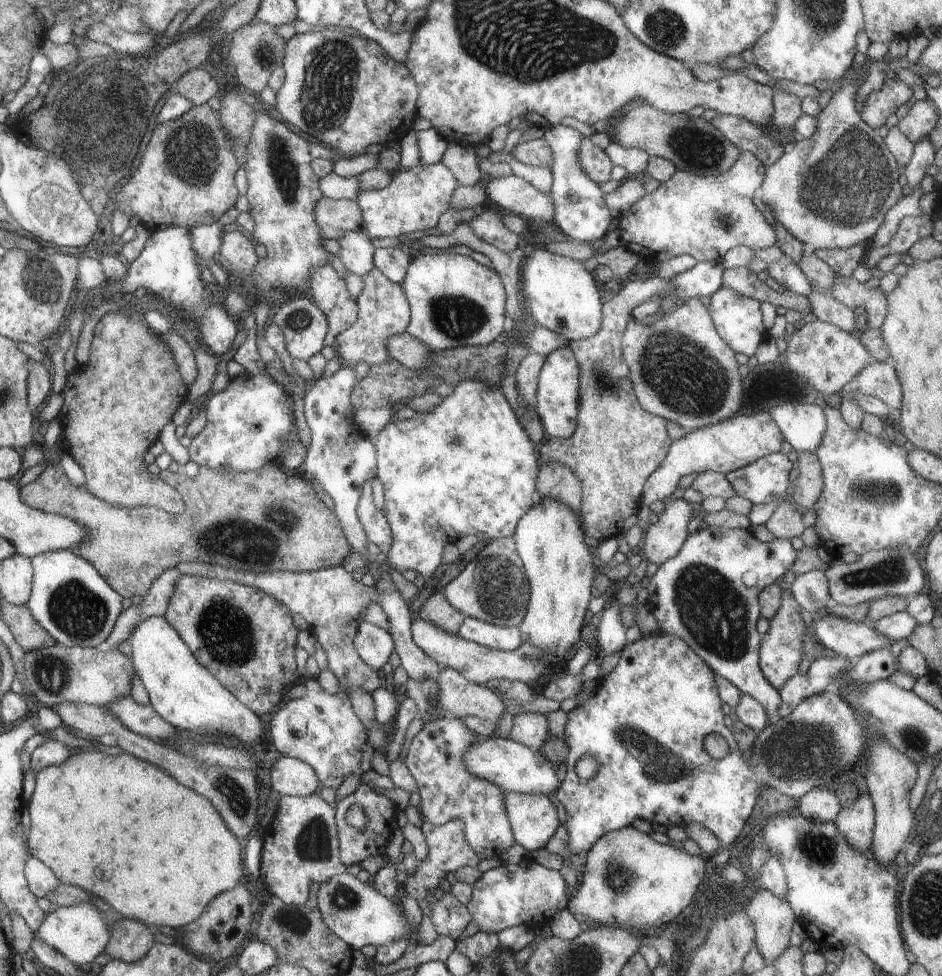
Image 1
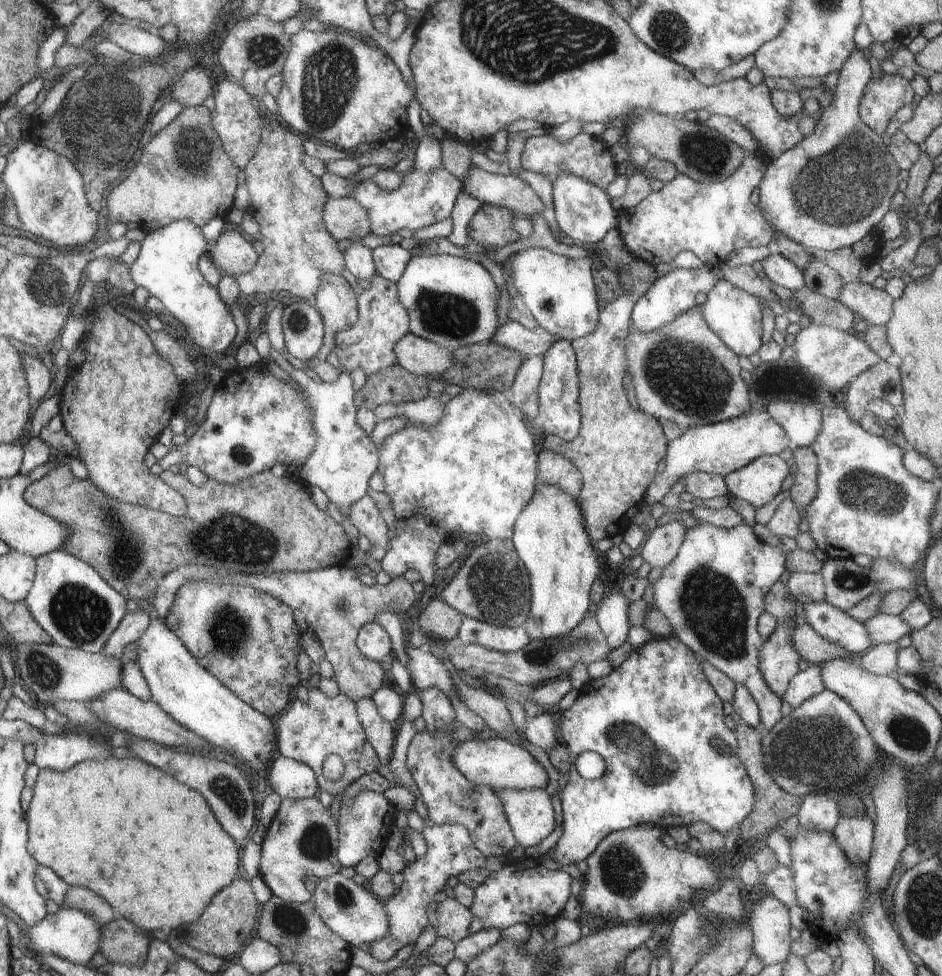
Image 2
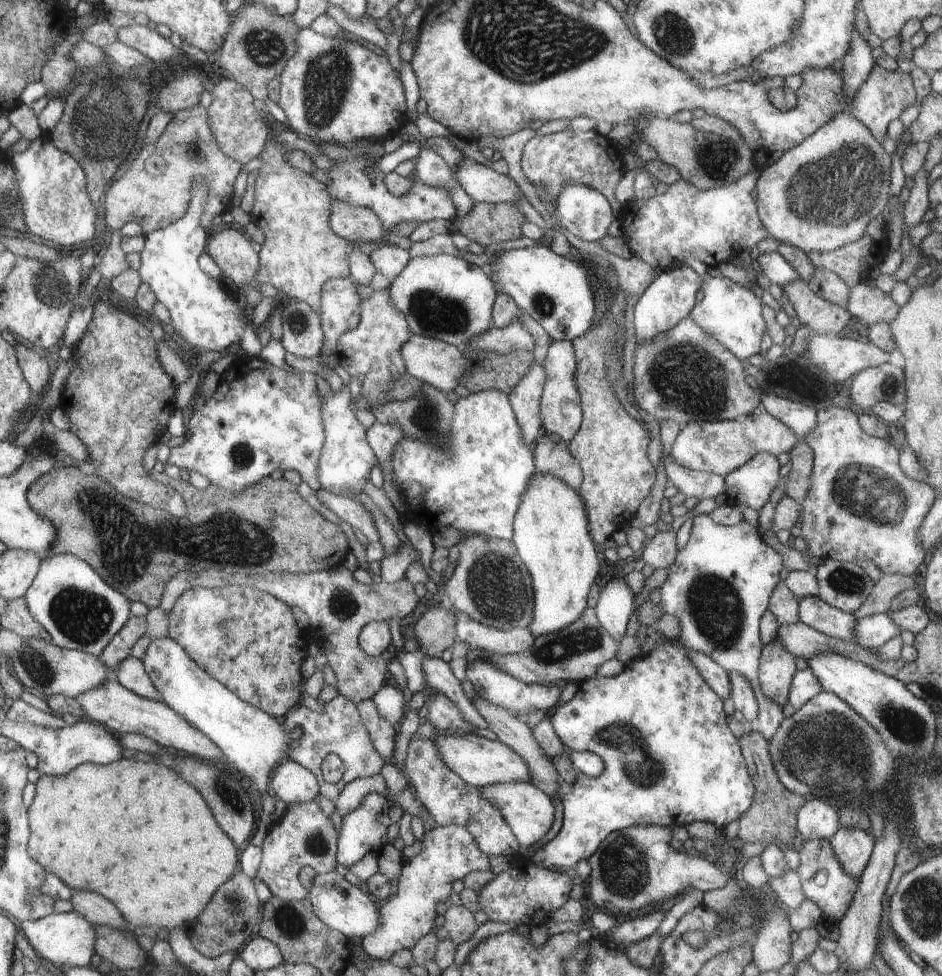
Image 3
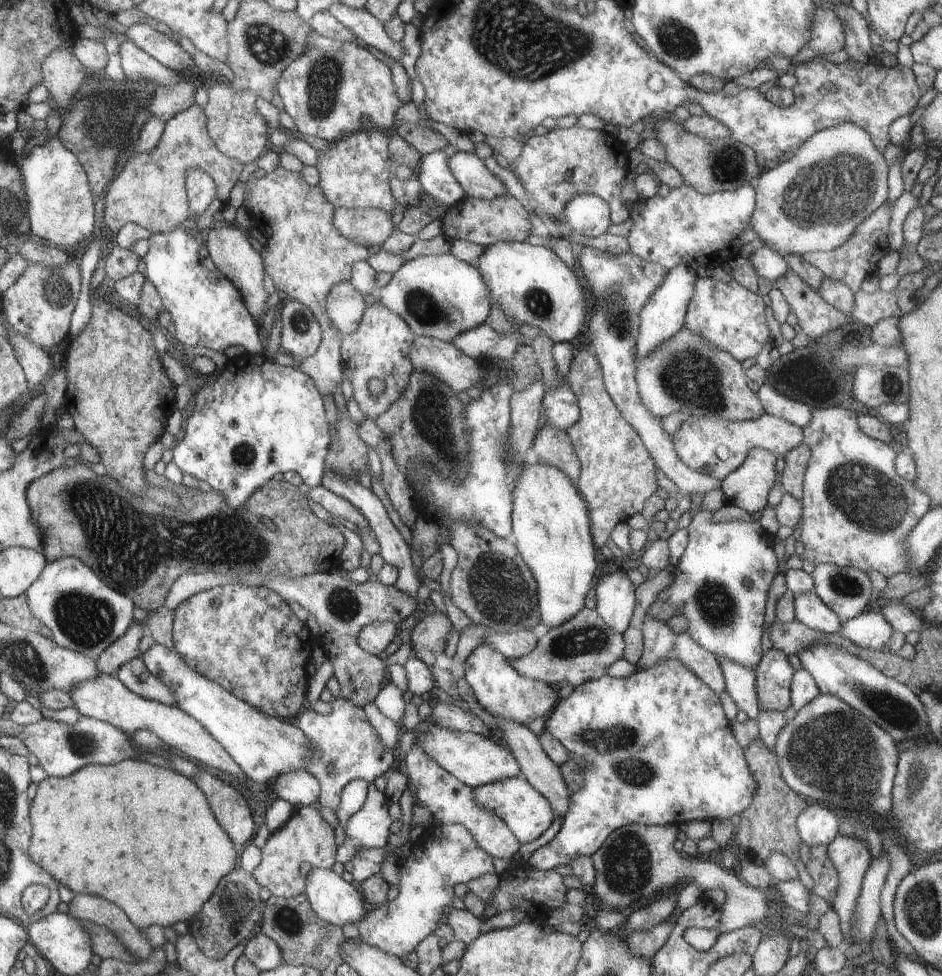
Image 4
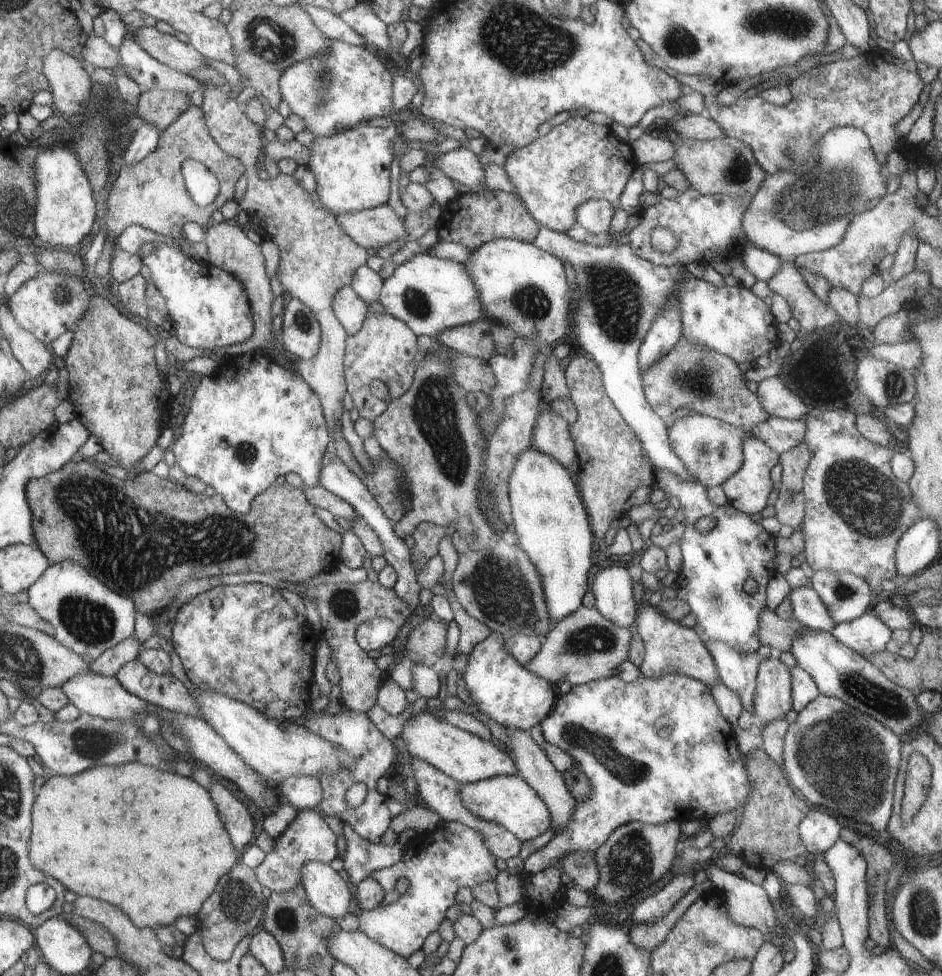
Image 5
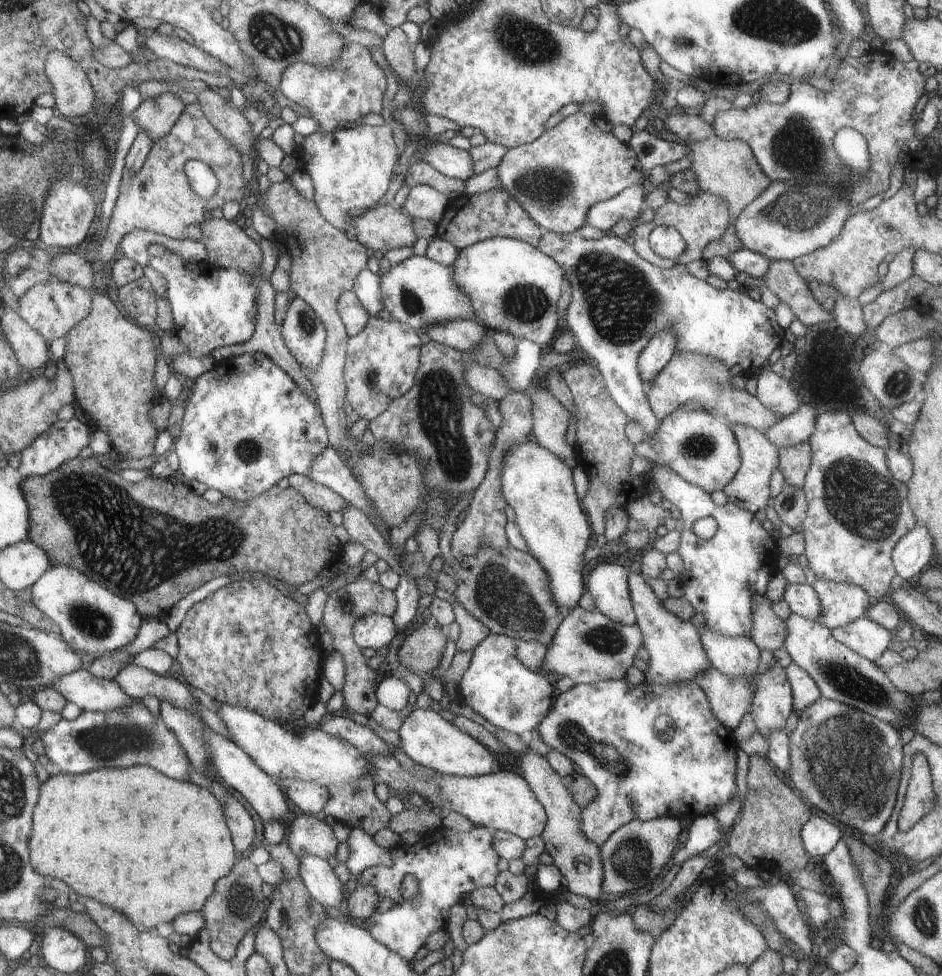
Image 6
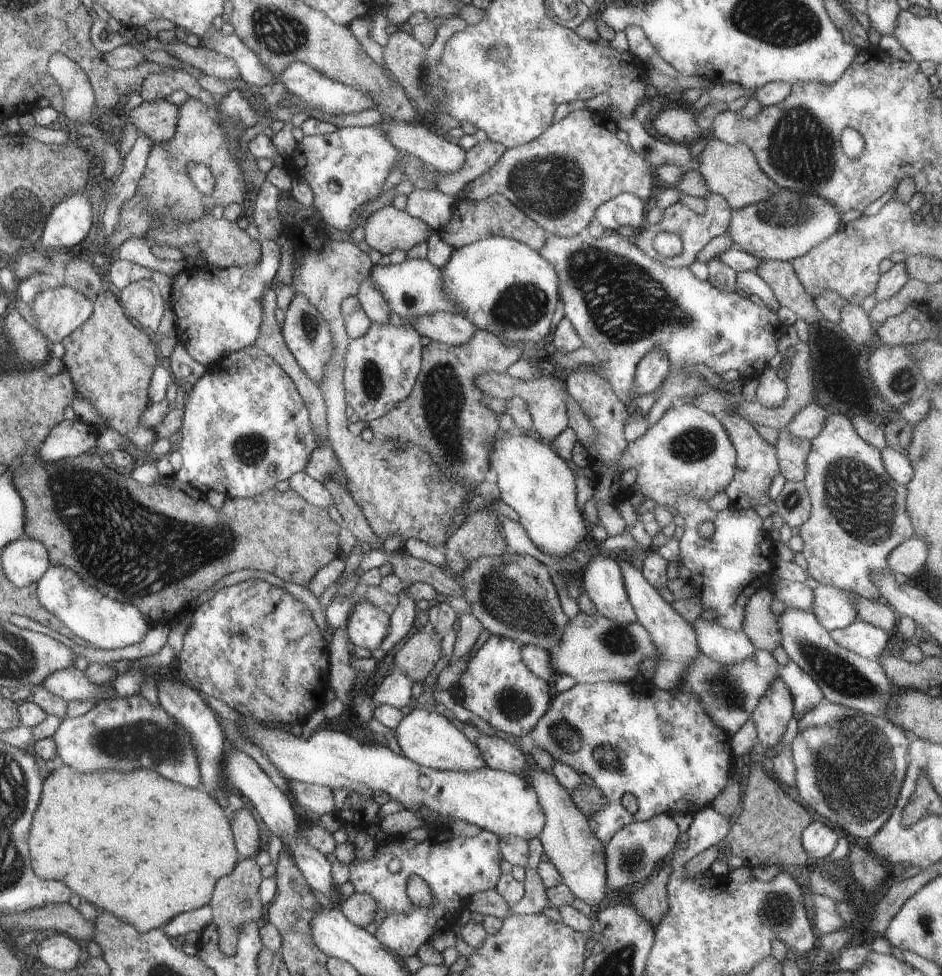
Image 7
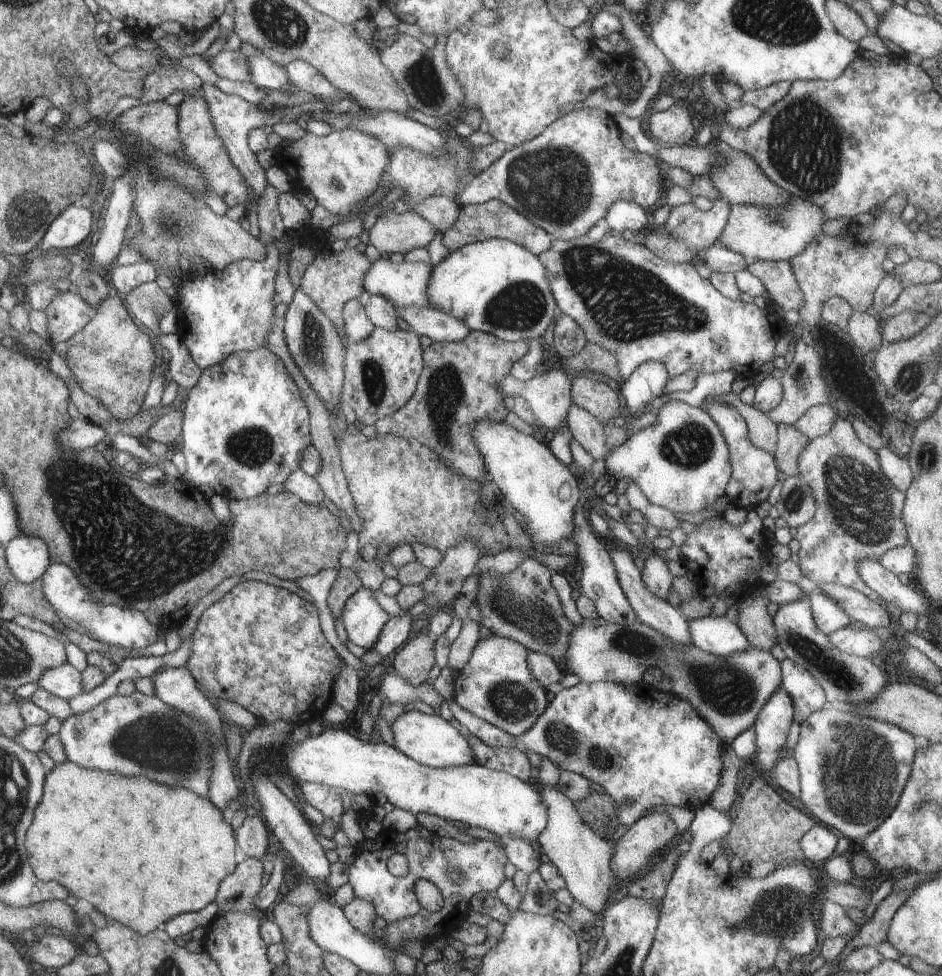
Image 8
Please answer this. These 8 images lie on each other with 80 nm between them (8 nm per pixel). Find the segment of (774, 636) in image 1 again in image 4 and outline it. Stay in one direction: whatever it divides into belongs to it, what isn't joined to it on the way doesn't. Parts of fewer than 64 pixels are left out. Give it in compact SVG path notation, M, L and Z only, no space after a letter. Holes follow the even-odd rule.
M774 648L766 651L765 658L755 666L757 697L762 711L782 713L790 706L790 682L794 673L785 652Z

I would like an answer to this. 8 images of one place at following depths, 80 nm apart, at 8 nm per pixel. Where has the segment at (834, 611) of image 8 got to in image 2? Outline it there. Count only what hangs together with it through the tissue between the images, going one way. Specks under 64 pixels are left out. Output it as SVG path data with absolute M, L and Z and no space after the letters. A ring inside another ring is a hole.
M831 555L823 562L818 573L824 579L825 601L843 611L850 610L874 591L884 591L886 594L891 590L914 588L913 570L907 571L904 567L879 559L877 556L873 559L871 567L861 567L852 558Z

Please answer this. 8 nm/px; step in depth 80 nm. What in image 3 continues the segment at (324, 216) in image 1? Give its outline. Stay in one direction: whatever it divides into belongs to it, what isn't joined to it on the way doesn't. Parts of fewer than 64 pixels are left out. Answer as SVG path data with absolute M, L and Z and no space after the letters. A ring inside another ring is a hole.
M338 200L333 201L329 223L338 236L360 245L382 244L388 234L381 217L373 209L364 206L355 207Z

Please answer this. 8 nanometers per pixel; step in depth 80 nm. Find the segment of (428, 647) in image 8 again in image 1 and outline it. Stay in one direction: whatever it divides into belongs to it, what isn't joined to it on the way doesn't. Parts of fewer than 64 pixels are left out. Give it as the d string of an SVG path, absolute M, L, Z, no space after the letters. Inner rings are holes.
M433 589L432 596L426 600L426 604L421 609L419 618L426 622L432 622L434 626L438 626L450 634L457 634L461 625L465 623L465 614L453 608L442 591Z

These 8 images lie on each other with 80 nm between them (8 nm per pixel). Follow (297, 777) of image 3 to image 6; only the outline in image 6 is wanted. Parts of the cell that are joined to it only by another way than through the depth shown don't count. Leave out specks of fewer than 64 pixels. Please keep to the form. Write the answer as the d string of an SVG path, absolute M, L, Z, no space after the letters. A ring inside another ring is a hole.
M293 779L285 782L289 801L295 804L297 811L306 815L322 816L324 807L330 798L329 787L323 787L310 781Z

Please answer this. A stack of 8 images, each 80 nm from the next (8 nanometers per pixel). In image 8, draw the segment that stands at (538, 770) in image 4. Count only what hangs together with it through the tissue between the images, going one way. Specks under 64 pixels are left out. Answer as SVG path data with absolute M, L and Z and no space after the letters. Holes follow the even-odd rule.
M558 787L542 788L542 798L547 804L549 824L537 841L541 853L546 854L564 877L566 888L574 900L591 910L599 918L608 906L608 896L616 880L611 867L614 840L598 836L578 814L572 802Z

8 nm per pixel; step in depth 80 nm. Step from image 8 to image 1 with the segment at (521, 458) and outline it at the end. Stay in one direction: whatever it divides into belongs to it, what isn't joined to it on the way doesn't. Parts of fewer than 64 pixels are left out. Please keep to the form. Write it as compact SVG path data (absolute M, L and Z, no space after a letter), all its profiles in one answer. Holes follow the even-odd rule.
M541 498L522 516L513 538L524 562L530 590L528 611L520 625L521 636L525 643L564 661L567 658L564 654L582 632L588 602L592 598L590 588L596 578L594 556L584 542L578 515L561 501Z

